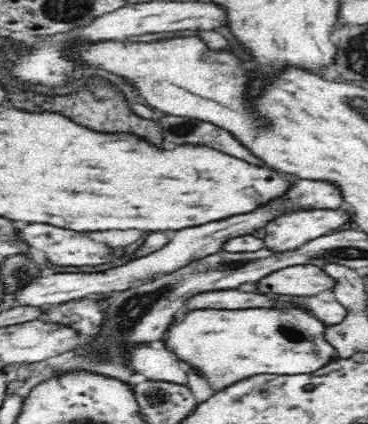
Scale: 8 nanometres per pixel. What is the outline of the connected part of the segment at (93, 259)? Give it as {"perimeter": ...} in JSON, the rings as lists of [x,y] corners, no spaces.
{"perimeter":[[[28,224],[22,230],[22,239],[31,247],[40,250],[50,250],[44,252],[46,256],[50,256],[50,262],[54,266],[102,266],[102,264],[111,264],[113,262],[116,250],[112,246],[108,246],[106,242],[96,242],[92,240],[92,232],[76,232],[76,230],[68,230],[68,228],[56,228],[52,224]]]}

